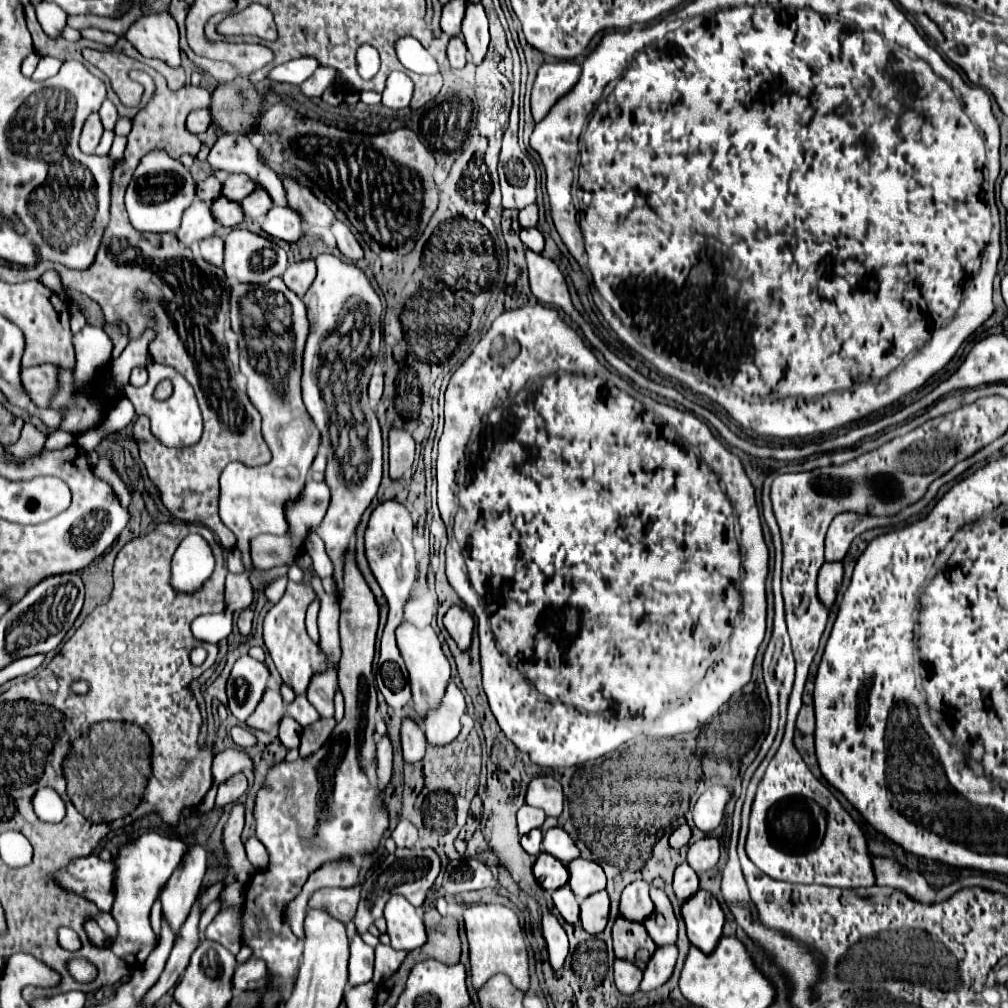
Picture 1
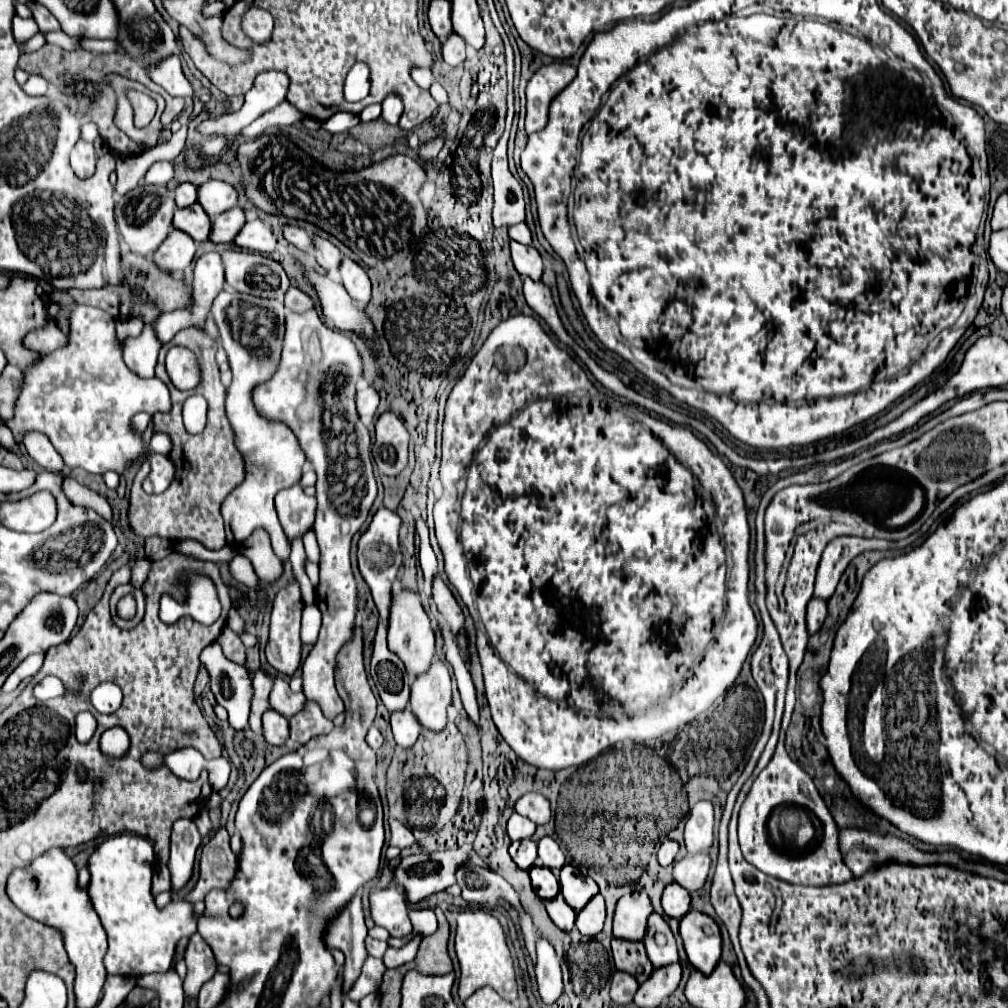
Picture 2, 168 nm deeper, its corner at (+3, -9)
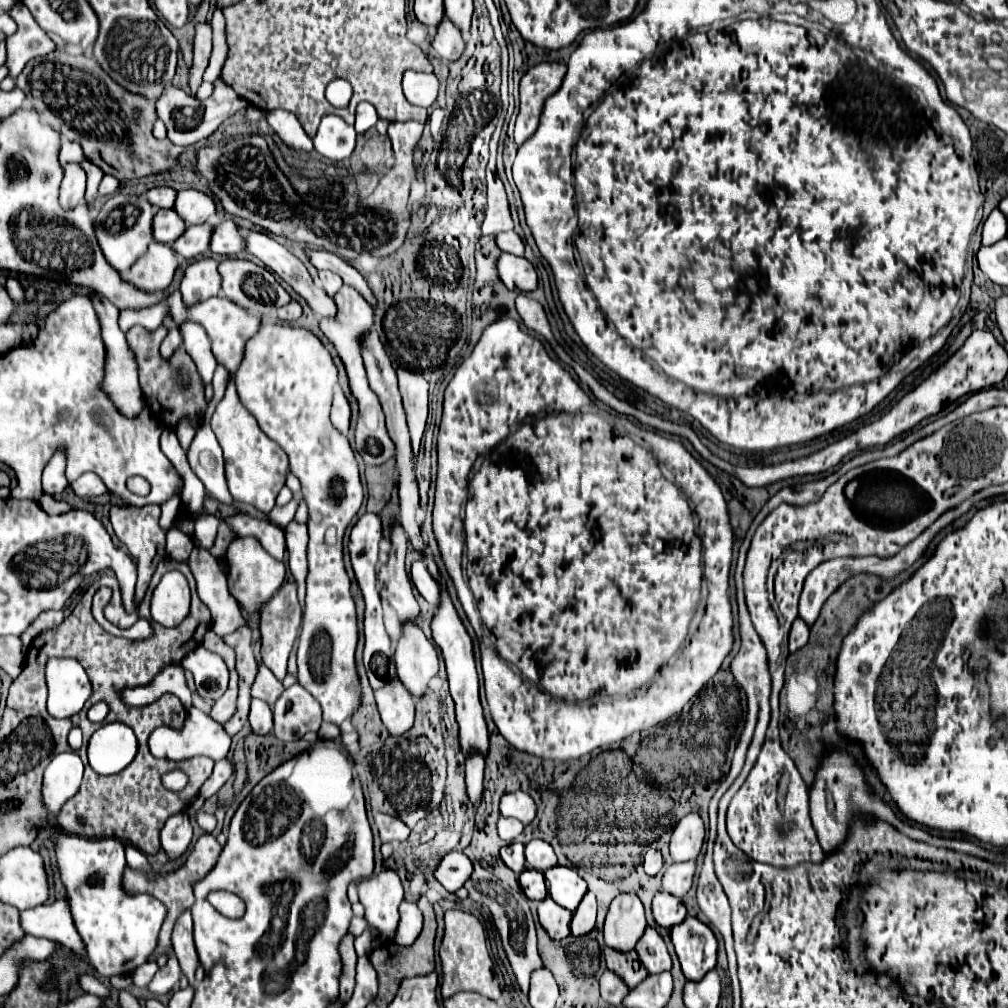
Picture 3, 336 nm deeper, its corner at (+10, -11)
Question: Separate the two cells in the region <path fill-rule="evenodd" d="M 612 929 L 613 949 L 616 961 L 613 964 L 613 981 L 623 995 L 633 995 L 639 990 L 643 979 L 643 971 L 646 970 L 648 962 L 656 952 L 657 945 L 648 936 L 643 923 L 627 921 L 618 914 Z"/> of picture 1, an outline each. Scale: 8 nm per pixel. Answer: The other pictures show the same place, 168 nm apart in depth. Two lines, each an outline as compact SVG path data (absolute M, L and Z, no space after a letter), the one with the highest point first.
M618 914L612 929L613 949L616 960L626 960L642 971L656 952L657 945L648 936L643 923L627 921Z
M618 959L613 964L613 981L623 995L633 995L639 990L643 971L632 962Z

